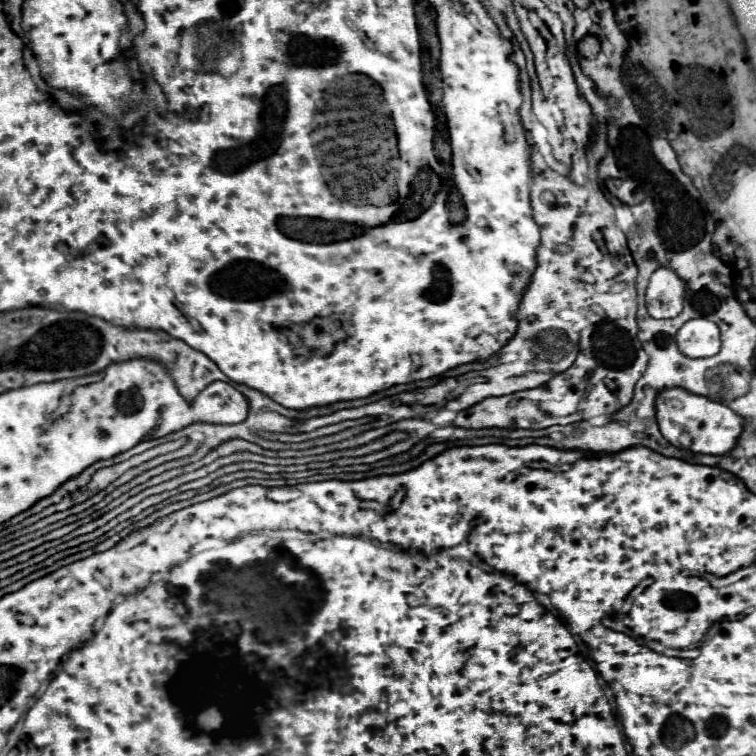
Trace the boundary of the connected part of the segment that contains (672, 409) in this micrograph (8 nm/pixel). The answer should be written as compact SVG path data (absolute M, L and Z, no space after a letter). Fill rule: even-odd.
M669 387L661 391L655 399L657 423L661 435L679 449L689 449L693 453L709 453L709 455L725 455L735 447L735 441L741 433L743 419L735 415L727 405L719 401L711 401L703 395L693 395L683 387Z

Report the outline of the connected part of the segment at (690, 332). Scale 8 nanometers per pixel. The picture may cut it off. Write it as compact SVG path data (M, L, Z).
M697 317L687 321L675 335L679 351L687 357L711 357L719 351L719 327L705 317Z

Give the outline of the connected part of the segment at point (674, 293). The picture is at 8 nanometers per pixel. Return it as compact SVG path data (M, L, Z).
M657 269L647 287L647 309L655 319L677 317L683 309L685 283L671 269Z

